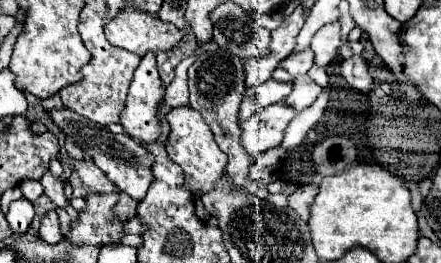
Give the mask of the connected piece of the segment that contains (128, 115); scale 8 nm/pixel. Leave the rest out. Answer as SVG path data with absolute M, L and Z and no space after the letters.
M145 54L135 70L127 106L121 112L121 126L125 128L125 134L139 144L151 144L161 136L157 112L163 100L163 90L165 88L159 82L155 66L155 54Z

